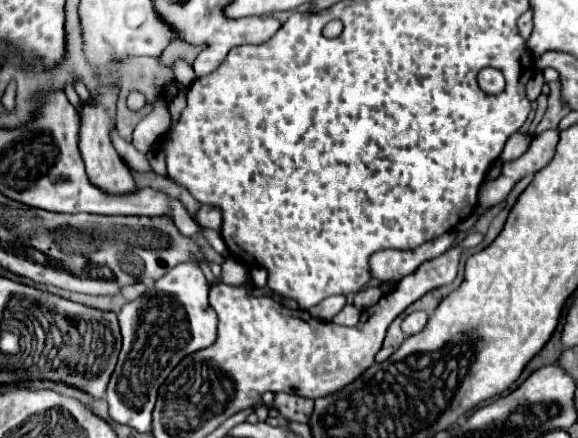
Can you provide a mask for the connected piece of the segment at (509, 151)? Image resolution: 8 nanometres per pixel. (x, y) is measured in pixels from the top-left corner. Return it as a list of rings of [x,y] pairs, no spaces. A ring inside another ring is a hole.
[[[521,132],[511,134],[511,136],[509,136],[509,140],[505,142],[505,148],[503,148],[503,152],[501,152],[499,160],[509,162],[509,160],[519,158],[519,156],[527,150],[529,142],[531,142],[531,136],[529,136],[529,134],[521,134]]]

